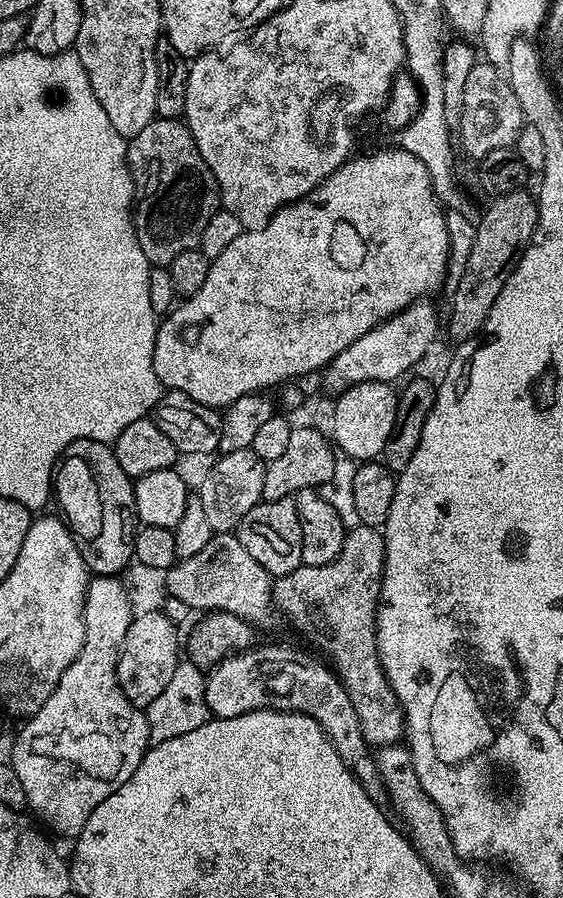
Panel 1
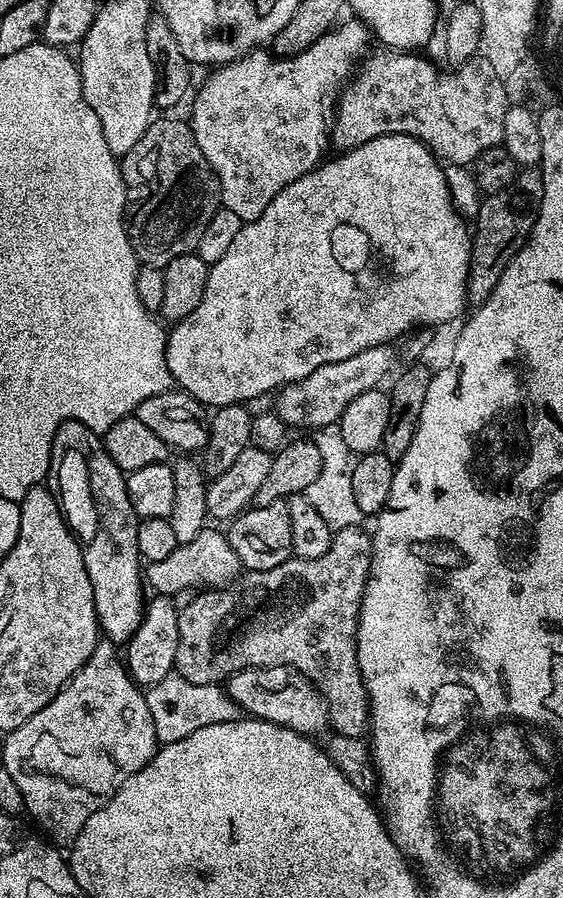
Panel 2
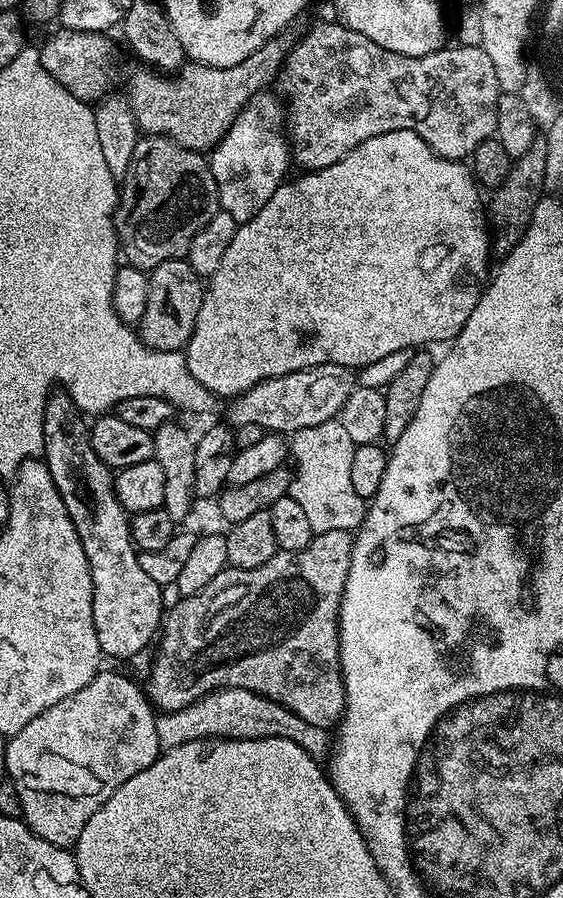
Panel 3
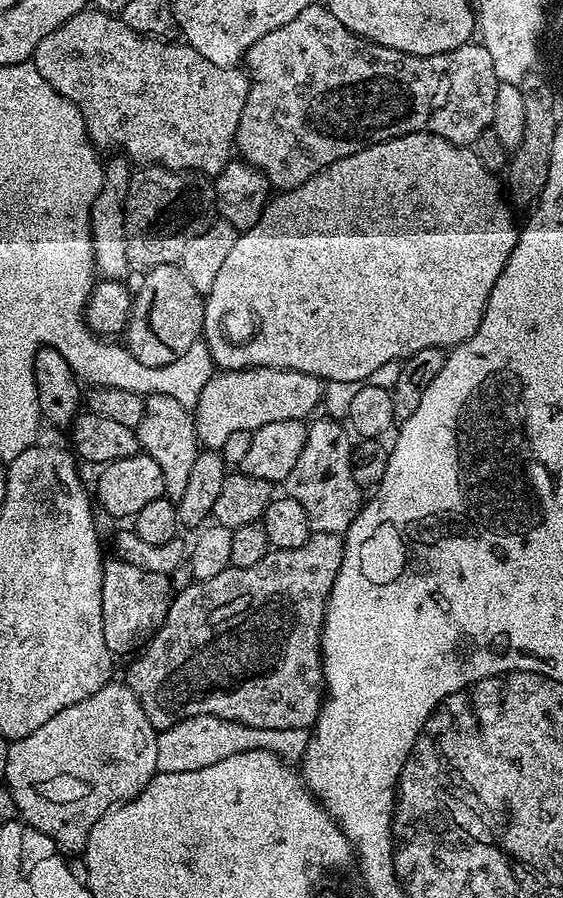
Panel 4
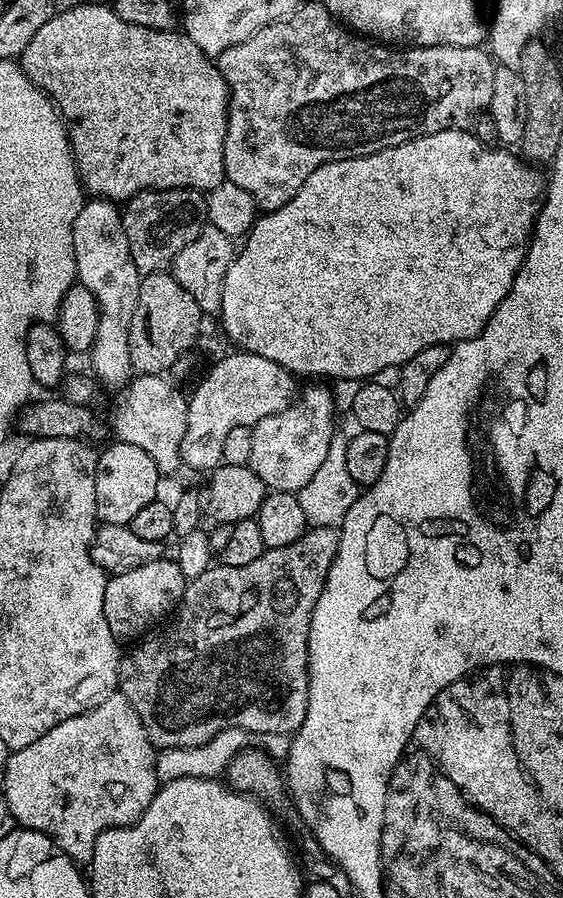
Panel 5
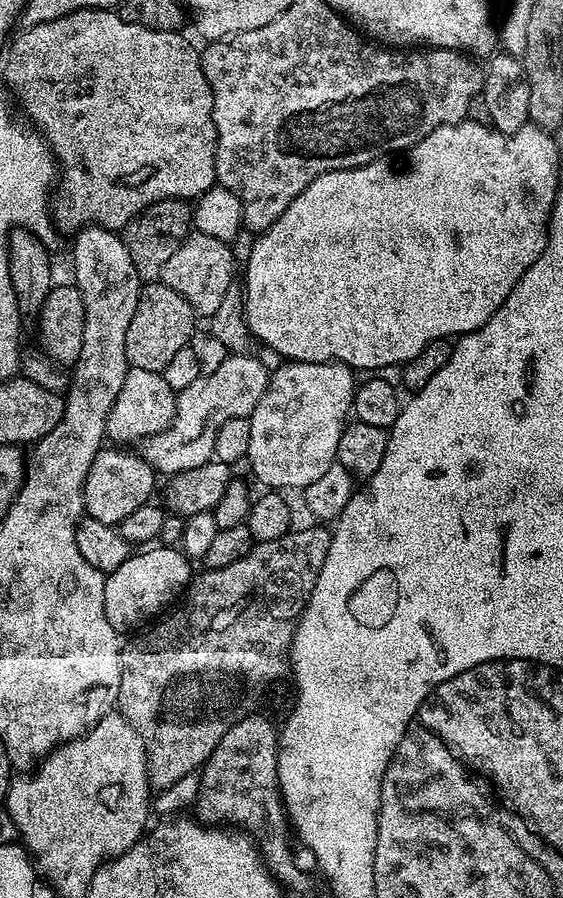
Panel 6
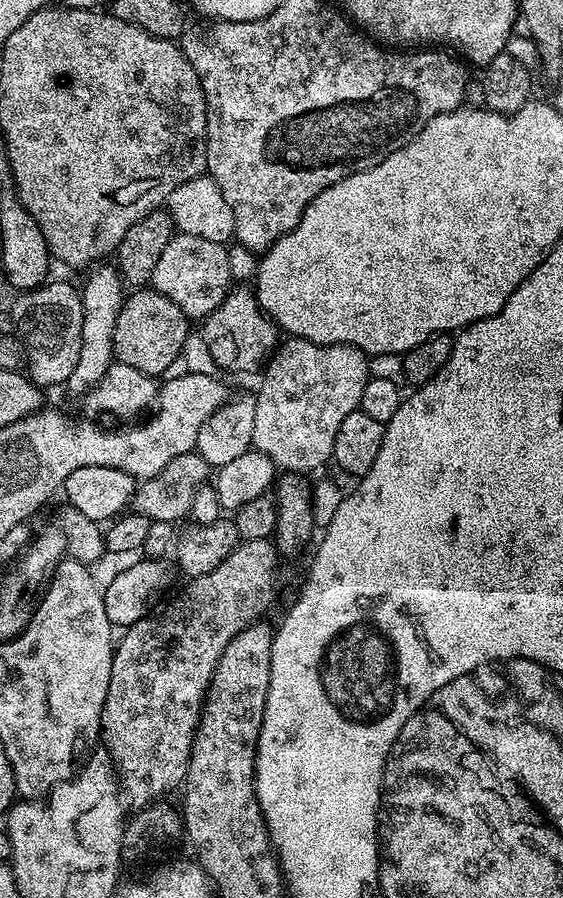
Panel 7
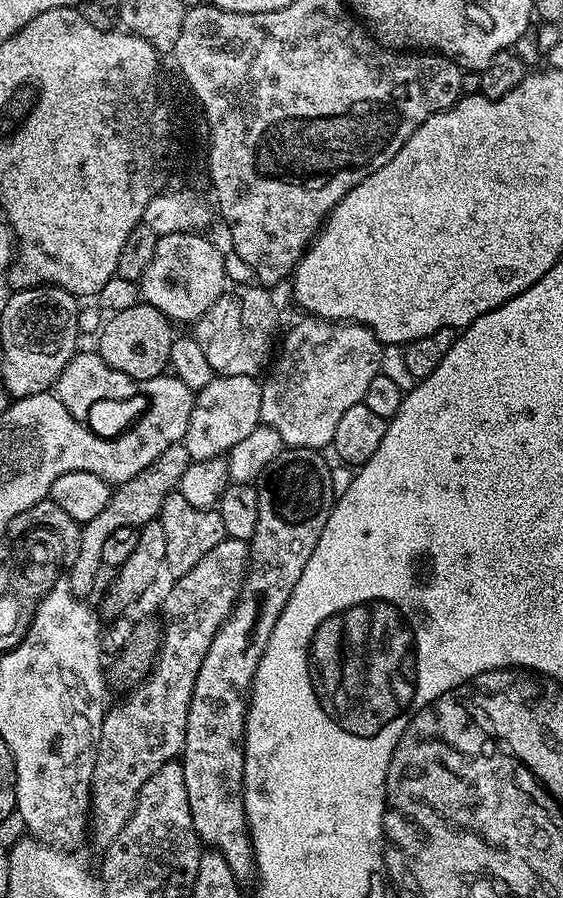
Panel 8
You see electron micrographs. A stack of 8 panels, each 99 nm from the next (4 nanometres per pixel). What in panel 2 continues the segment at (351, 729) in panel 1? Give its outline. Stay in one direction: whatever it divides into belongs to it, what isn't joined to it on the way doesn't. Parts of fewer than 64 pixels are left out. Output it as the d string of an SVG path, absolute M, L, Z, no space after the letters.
M291 666L286 668L244 668L228 677L226 681L228 697L240 707L241 713L257 720L269 720L284 728L293 728L309 738L319 737L319 732L327 733L330 728L328 703L324 693L312 681Z

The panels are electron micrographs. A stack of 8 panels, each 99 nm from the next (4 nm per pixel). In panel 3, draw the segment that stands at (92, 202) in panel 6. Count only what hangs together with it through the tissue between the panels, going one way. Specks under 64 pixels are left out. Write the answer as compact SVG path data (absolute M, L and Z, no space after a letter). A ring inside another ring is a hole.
M289 26L277 34L272 40L267 40L250 58L238 62L233 68L215 68L205 64L185 63L184 67L175 74L161 74L147 66L140 66L136 73L128 80L126 95L128 103L132 106L132 112L136 115L136 126L141 133L154 136L168 136L174 142L178 142L184 148L195 152L207 153L216 147L230 126L238 118L238 114L259 92L269 87L272 79L281 75L284 61L288 59L298 39L295 27ZM56 30L40 48L40 57L46 70L79 100L96 102L109 91L112 71L116 68L116 48L111 35L102 32L79 32L78 30Z

